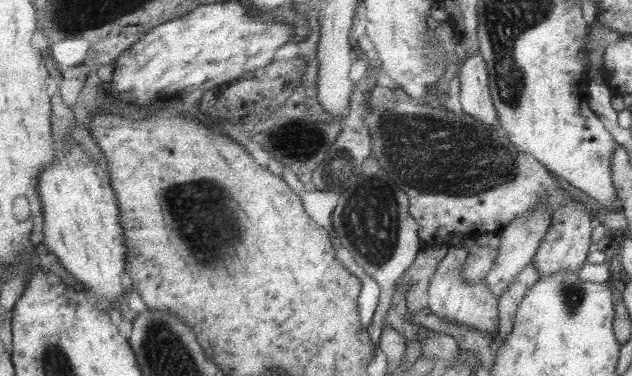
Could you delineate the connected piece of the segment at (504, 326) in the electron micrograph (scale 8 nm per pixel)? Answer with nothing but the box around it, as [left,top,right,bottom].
[494,264,539,343]

